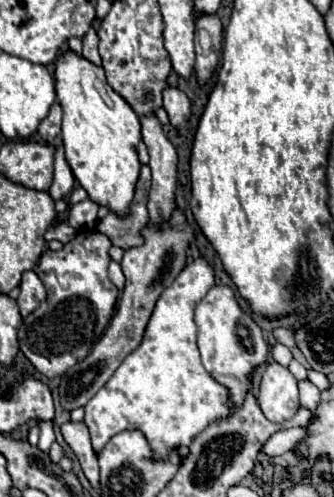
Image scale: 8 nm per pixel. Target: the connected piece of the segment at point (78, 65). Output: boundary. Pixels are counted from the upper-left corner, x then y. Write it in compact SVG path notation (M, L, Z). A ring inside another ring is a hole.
M66 49L56 59L56 99L62 105L62 143L66 151L66 161L78 179L78 183L88 191L88 197L100 205L108 205L110 211L124 215L128 213L128 205L134 197L134 185L140 175L140 161L136 147L142 141L140 121L134 109L108 85L104 69L90 63L82 55L76 55L72 49Z

